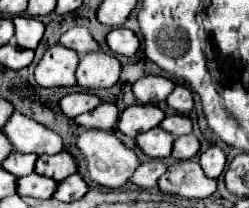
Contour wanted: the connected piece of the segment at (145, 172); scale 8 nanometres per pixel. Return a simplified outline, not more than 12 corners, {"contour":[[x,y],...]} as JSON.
{"contour":[[149,160],[135,170],[131,182],[143,190],[157,188],[167,172],[163,160]]}

